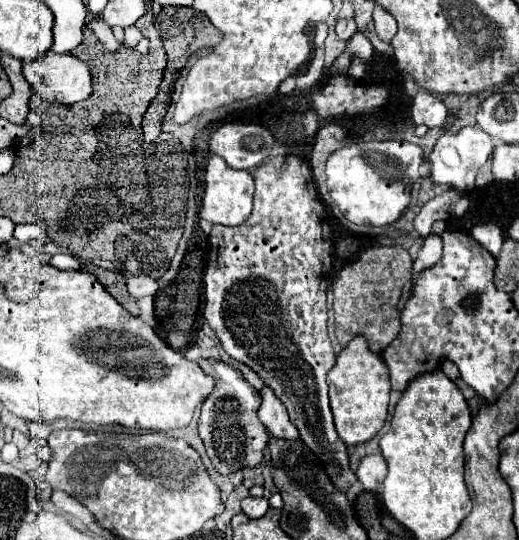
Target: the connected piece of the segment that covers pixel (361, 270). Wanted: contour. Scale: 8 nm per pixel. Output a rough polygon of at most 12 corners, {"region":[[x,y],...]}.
{"region":[[400,245],[370,247],[332,285],[336,337],[372,351],[400,333],[412,279]]}

